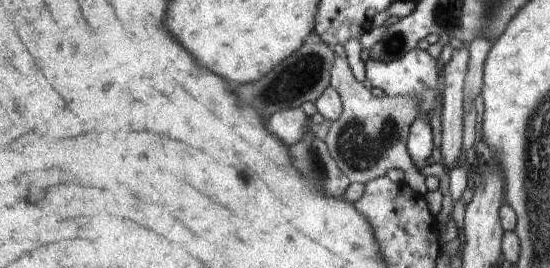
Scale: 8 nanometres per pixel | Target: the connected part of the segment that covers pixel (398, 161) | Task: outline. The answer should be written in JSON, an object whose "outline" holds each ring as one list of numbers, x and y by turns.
{"outline":[[337,55,330,73,330,86,340,95,342,101,342,114,331,125,326,136,326,143,329,147,329,153,338,163,340,170,352,181,357,183,366,183,379,176,385,176,389,169,401,169,404,173,404,180,413,191,421,192,425,195,428,191,426,188,426,175,422,175,413,165,411,156,409,155,406,141,410,132,411,124,418,115,418,105,423,103,420,96,397,96,377,97,372,92,364,88,363,84,355,79,348,61]]}

